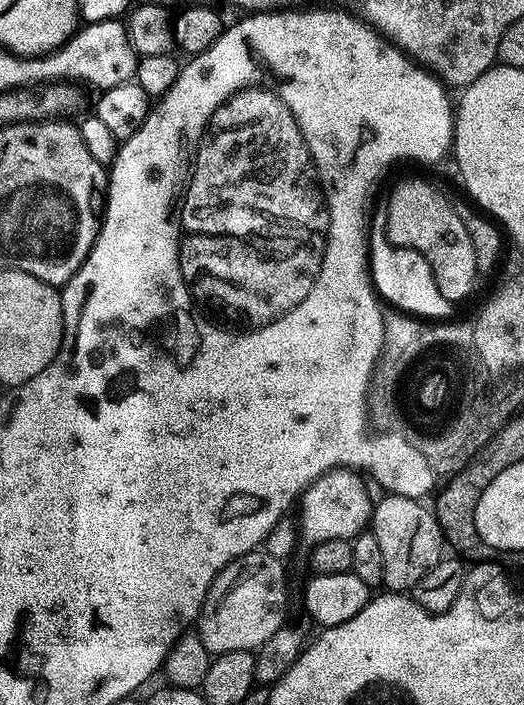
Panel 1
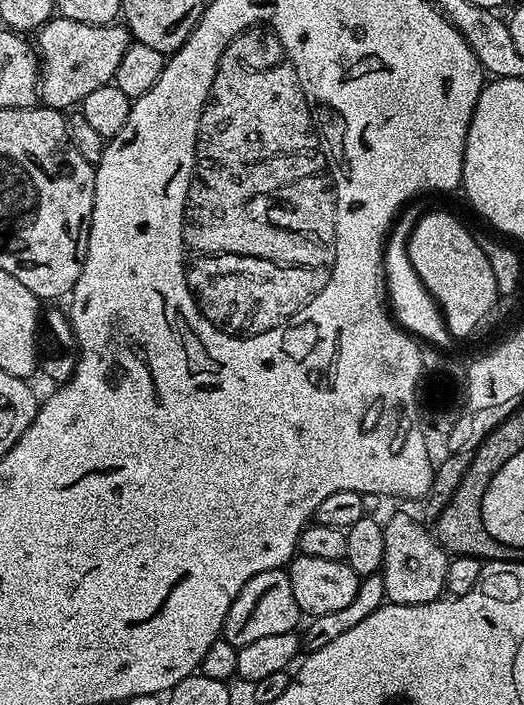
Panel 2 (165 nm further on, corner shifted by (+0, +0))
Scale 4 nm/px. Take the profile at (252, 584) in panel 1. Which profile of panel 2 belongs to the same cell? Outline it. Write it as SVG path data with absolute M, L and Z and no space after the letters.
M284 568L262 570L262 574L254 574L242 590L238 590L238 598L230 606L224 623L223 639L229 640L236 648L255 642L258 638L267 638L269 634L286 634L293 631L296 623L302 619L298 602L294 602L294 590L290 590L290 578Z

